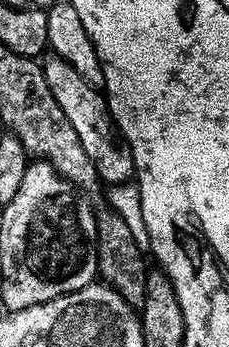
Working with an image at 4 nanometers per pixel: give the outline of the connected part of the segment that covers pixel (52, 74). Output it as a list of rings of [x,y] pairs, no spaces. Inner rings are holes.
[[[51,57],[48,63],[42,64],[42,68],[49,93],[53,93],[57,105],[61,105],[61,113],[65,113],[73,129],[77,129],[81,146],[85,148],[85,153],[89,153],[89,161],[95,163],[100,180],[107,185],[132,182],[135,179],[135,158],[130,145],[123,140],[119,128],[111,119],[111,108],[107,106],[104,92],[85,81],[85,77],[81,77],[81,73],[77,73],[77,69],[73,69],[73,65],[64,59]]]

